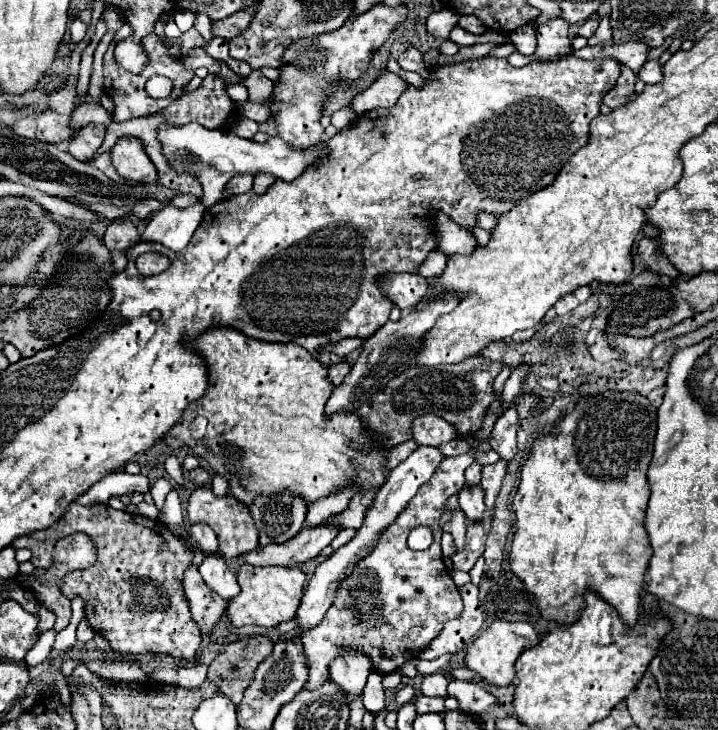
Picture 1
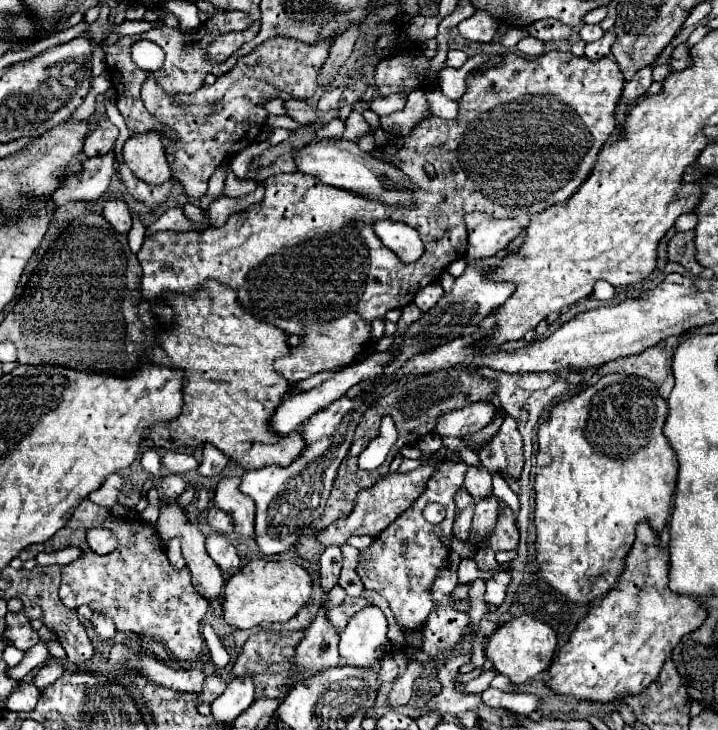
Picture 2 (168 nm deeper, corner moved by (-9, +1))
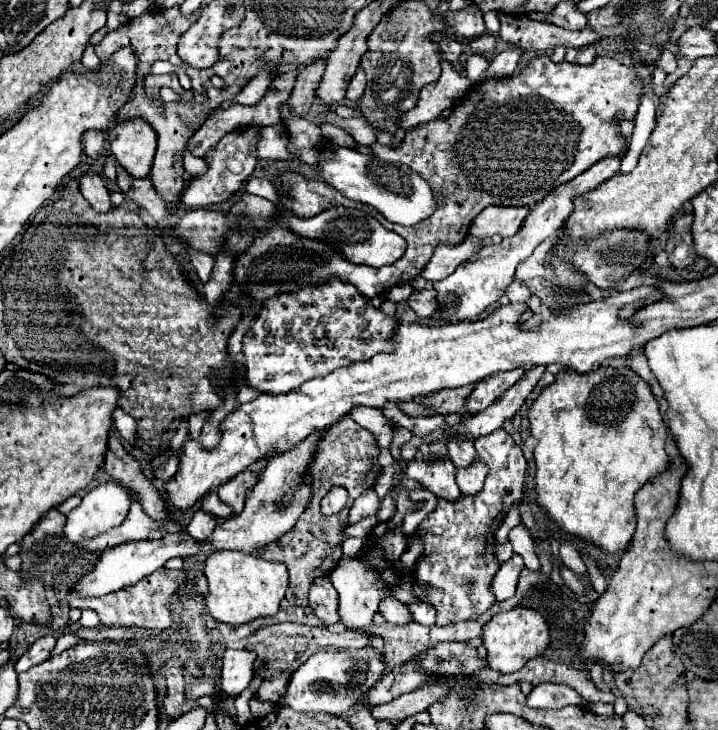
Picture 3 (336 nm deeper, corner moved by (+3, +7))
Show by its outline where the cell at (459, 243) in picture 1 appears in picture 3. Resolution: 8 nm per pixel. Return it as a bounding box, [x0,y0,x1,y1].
[470,205,530,239]

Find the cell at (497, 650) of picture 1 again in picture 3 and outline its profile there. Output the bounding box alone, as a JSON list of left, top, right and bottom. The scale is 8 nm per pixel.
[482,607,550,673]

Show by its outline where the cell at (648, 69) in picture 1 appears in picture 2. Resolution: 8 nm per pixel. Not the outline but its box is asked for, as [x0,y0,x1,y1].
[668,45,690,71]

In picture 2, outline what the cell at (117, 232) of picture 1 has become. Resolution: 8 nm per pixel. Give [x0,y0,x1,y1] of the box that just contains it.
[102,199,132,233]

